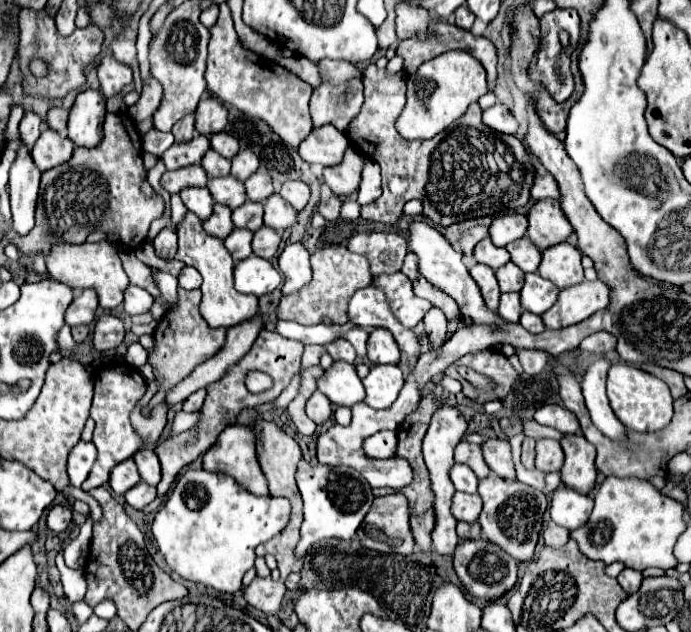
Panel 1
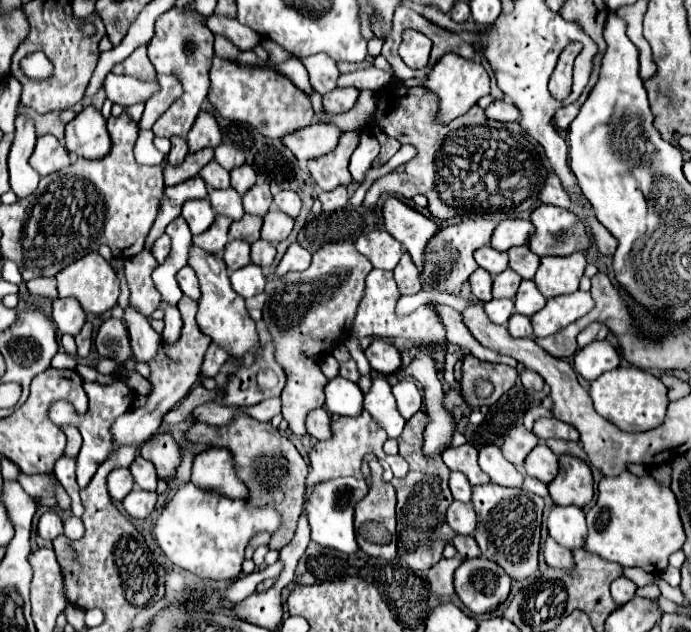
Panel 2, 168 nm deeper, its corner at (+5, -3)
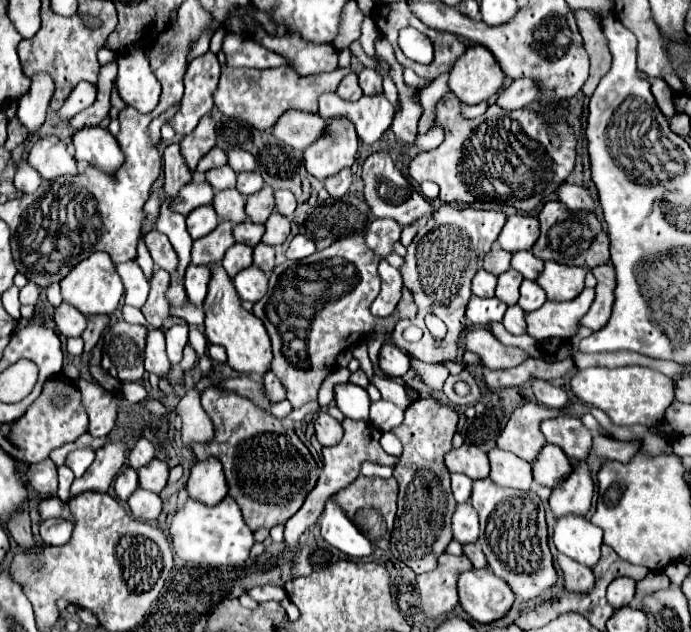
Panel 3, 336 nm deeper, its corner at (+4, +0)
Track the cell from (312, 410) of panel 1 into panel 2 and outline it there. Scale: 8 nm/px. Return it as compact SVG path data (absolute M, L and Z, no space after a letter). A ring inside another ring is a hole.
M316 409L308 413L306 419L306 427L308 427L308 435L316 437L318 441L326 441L332 437L332 429L330 429L330 415L326 409Z

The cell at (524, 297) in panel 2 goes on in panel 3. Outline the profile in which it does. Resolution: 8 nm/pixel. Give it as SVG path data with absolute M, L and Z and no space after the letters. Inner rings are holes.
M523 280L523 284L521 284L521 298L519 298L517 306L521 306L525 312L533 312L533 310L541 308L545 300L547 300L547 296L545 296L545 292L539 288L537 282L533 282L533 280Z

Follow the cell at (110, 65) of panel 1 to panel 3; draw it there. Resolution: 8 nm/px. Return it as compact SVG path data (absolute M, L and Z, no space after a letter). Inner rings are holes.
M145 46L139 52L133 52L129 56L119 56L119 74L115 80L115 88L121 96L121 100L127 106L137 108L139 112L151 112L161 94L161 84L157 76L153 76L149 66L149 52L151 46Z

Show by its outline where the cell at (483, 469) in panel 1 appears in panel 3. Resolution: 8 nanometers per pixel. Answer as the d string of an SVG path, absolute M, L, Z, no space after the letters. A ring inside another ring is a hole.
M463 444L461 448L453 448L445 456L445 466L449 472L467 474L471 480L483 480L489 476L489 460L487 454L477 446Z

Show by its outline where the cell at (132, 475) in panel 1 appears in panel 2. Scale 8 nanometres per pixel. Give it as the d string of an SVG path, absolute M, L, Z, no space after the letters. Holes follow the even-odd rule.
M118 467L108 475L108 491L112 499L122 501L132 489L134 489L134 479L130 475L130 469Z

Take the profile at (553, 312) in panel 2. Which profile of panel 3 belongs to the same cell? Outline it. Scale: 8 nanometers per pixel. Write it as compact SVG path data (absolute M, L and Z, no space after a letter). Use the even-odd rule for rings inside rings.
M583 288L583 292L569 302L547 300L539 310L527 314L527 334L539 340L563 338L569 340L579 326L579 318L589 310L595 298L593 288Z

